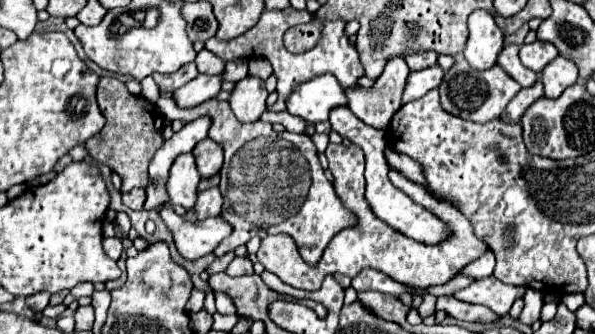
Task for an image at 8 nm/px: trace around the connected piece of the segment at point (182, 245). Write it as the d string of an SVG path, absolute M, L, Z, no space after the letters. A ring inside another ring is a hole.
M170 203L162 205L160 215L168 225L168 229L174 233L176 247L186 259L200 259L212 253L220 245L220 241L232 233L230 223L224 221L222 217L188 223L174 213Z

